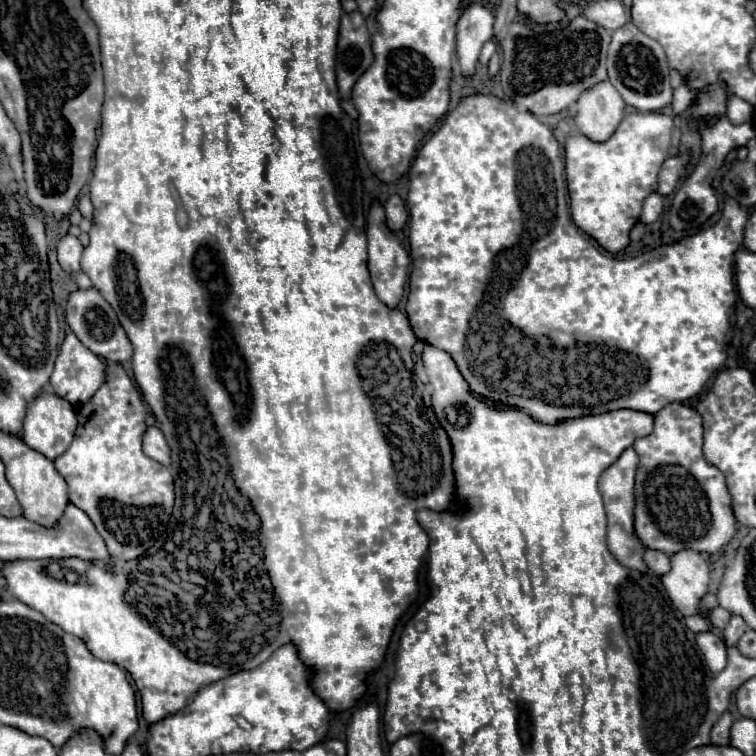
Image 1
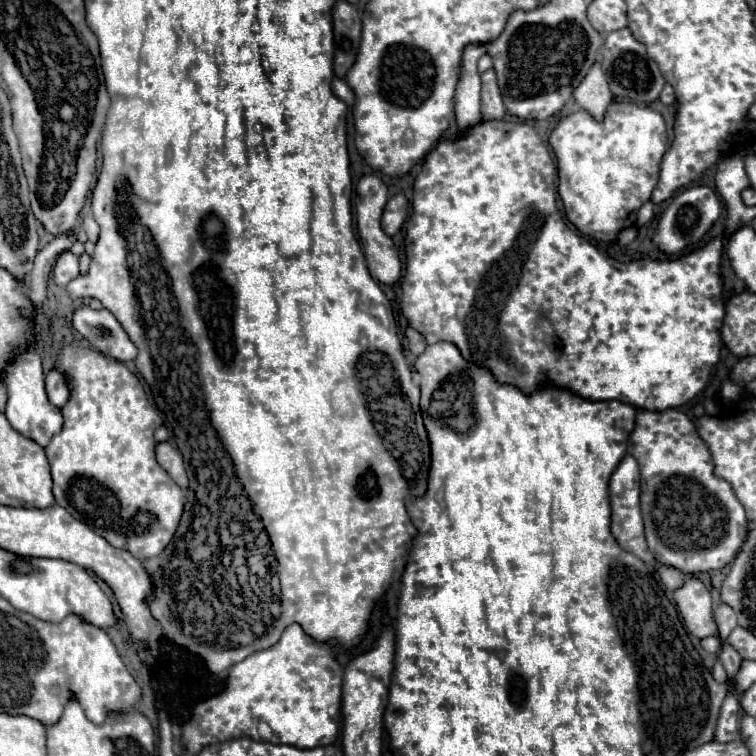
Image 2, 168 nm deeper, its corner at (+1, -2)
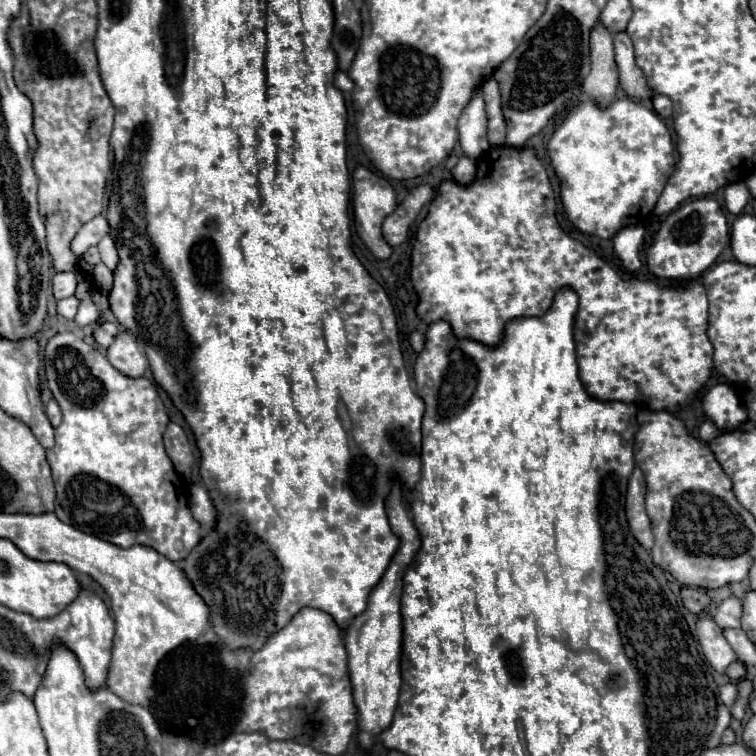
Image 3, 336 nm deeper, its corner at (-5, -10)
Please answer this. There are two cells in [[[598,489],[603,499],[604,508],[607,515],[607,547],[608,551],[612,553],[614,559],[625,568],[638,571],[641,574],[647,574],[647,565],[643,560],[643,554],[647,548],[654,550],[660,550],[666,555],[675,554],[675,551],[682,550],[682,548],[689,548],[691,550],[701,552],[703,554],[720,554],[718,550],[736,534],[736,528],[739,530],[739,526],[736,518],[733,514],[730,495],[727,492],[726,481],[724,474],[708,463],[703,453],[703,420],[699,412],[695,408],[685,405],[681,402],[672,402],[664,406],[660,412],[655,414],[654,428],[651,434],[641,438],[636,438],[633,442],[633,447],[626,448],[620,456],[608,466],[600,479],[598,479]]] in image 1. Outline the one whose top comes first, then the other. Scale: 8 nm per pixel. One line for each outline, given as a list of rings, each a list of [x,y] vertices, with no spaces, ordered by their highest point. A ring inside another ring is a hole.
[[[672,402],[655,414],[651,434],[636,438],[634,451],[639,456],[634,485],[634,531],[647,548],[660,550],[666,555],[682,548],[703,554],[720,554],[718,550],[736,534],[739,526],[733,514],[724,474],[708,463],[703,453],[703,420],[695,408],[681,402]]]
[[[634,447],[626,448],[613,464],[602,472],[597,486],[607,515],[608,551],[625,568],[638,571],[641,574],[647,574],[647,565],[643,560],[646,547],[638,538],[638,535],[635,534],[633,525],[635,506],[634,485],[638,464],[639,456],[634,451]]]

